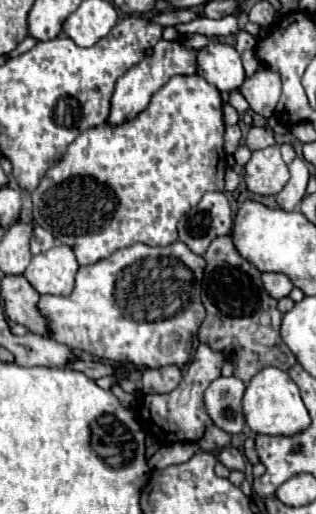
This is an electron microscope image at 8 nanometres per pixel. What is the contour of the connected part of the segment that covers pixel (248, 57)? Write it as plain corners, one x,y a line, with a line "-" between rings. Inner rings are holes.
245,50
245,52
241,54
241,58
243,58
243,66
245,66
247,76
249,76
249,74
253,74
253,72
259,68
259,62
257,62
257,58
255,58
253,50

